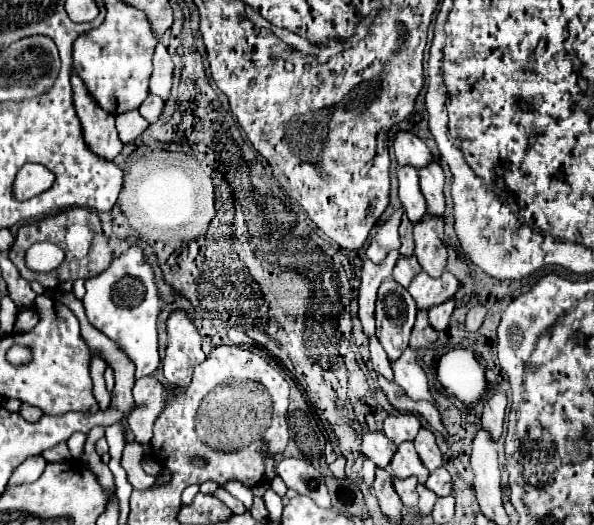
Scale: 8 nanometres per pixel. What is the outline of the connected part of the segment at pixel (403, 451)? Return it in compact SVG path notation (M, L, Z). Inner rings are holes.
M401 443L397 447L397 453L393 455L391 463L389 463L391 471L395 477L399 479L407 479L407 477L417 477L419 483L425 483L429 477L429 471L425 469L425 465L421 463L413 443Z

